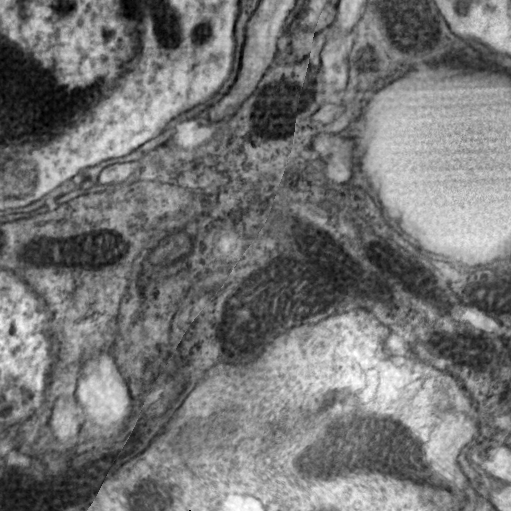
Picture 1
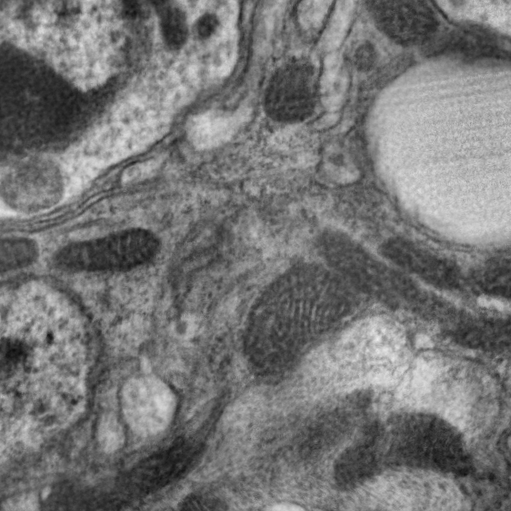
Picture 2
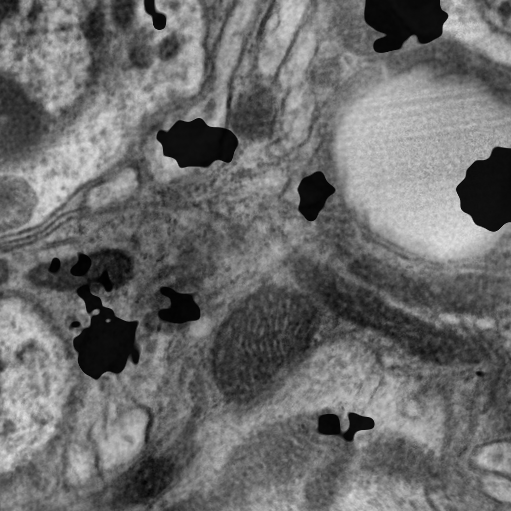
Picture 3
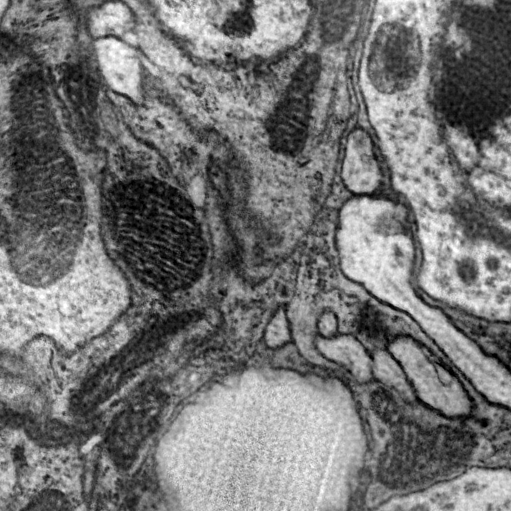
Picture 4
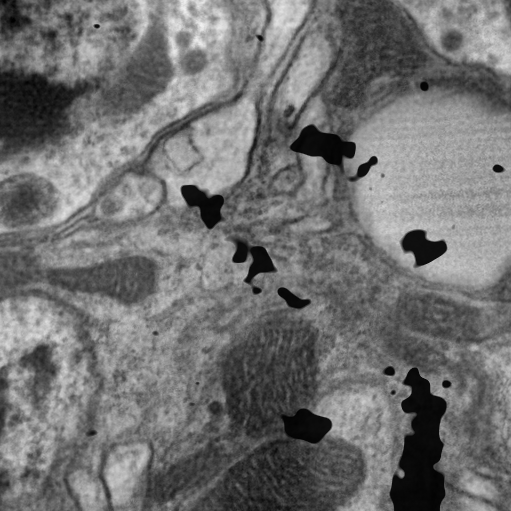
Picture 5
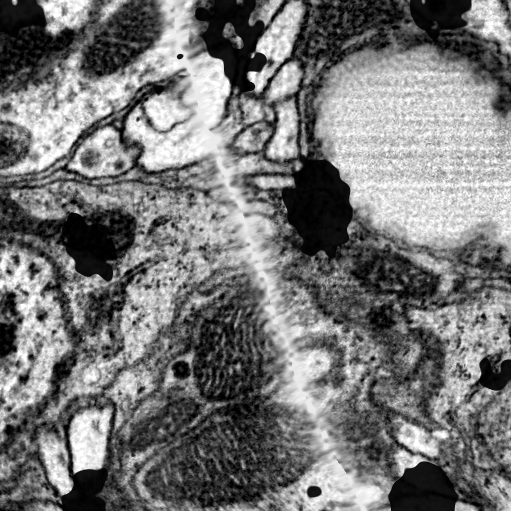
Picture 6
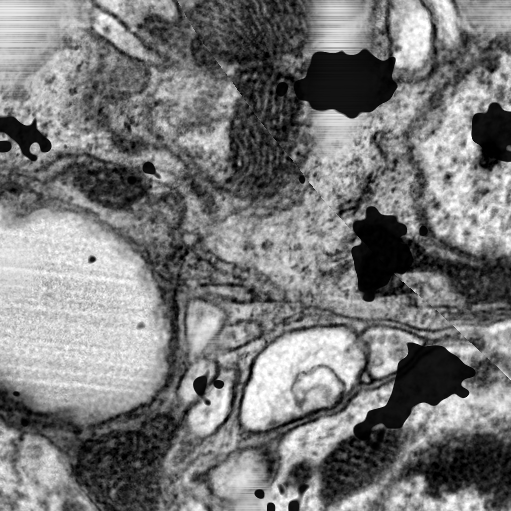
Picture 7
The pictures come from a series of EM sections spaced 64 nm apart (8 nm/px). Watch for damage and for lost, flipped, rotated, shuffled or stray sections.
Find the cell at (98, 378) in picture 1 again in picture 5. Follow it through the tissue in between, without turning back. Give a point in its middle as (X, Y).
(124, 468)

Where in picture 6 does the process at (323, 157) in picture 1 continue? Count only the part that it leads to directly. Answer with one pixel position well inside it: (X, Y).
(279, 182)

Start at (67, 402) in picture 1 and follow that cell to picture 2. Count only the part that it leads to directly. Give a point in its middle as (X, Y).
(110, 433)

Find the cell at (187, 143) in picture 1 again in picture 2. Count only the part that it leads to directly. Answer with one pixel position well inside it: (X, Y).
(212, 127)

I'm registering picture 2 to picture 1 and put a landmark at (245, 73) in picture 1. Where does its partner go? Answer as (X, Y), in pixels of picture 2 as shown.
(256, 59)

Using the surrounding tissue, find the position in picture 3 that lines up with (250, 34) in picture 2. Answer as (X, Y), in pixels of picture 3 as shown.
(217, 53)

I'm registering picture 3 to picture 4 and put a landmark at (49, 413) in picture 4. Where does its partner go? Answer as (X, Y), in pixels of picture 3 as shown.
(466, 371)

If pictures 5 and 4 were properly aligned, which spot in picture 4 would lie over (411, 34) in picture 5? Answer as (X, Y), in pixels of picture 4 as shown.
(419, 478)

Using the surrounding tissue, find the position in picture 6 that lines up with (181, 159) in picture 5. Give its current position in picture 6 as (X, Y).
(163, 116)

